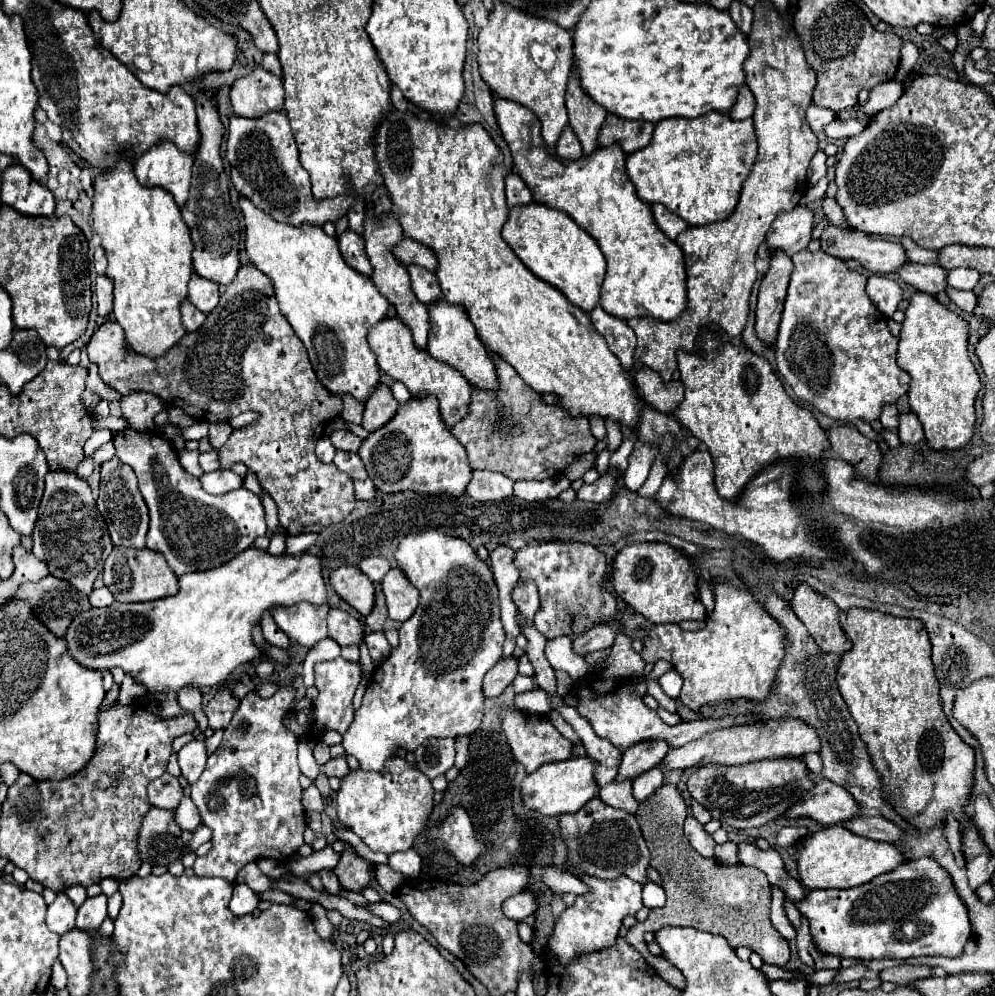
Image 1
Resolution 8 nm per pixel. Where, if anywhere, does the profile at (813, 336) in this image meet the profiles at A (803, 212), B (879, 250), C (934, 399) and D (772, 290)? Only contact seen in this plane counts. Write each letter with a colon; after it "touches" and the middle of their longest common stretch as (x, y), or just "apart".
A: touches (798, 250)
B: touches (832, 255)
C: touches (901, 367)
D: touches (784, 300)

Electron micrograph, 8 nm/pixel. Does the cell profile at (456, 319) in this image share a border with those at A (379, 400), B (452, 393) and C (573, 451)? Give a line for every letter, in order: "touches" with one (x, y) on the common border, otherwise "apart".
A: apart
B: touches (449, 365)
C: touches (495, 376)

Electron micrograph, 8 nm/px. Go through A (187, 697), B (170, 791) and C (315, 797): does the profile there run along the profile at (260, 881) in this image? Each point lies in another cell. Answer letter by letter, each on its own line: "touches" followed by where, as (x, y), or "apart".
A: apart
B: apart
C: apart

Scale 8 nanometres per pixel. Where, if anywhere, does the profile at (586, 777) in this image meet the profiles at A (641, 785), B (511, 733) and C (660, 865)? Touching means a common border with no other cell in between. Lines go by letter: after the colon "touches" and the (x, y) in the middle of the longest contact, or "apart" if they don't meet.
A: apart
B: touches (548, 762)
C: apart

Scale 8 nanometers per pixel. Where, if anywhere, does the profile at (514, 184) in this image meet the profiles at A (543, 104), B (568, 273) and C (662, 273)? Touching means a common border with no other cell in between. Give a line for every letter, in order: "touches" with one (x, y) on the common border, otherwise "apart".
A: apart
B: touches (521, 205)
C: touches (525, 183)

